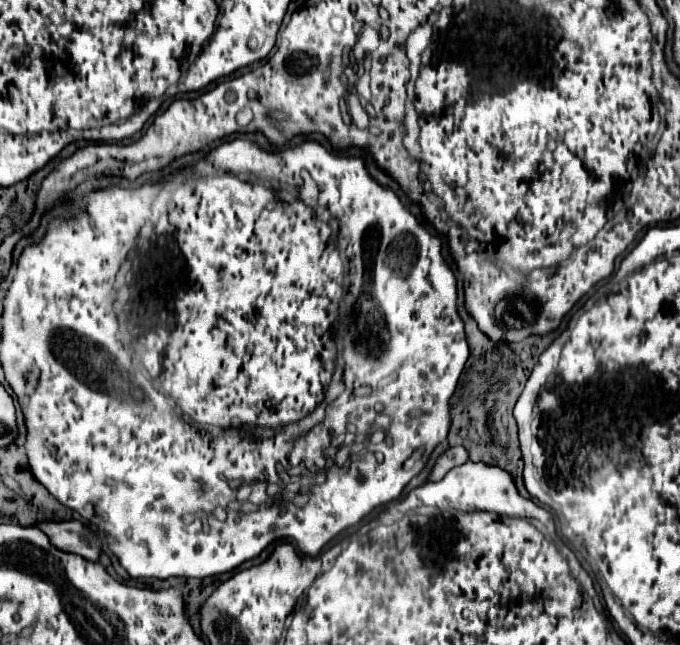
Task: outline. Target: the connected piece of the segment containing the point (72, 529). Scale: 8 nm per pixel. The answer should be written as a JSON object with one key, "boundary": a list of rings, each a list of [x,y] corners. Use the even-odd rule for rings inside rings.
{"boundary":[[[48,521],[38,525],[44,535],[48,535],[50,543],[66,553],[76,553],[84,559],[98,561],[100,541],[98,537],[78,521]]]}

